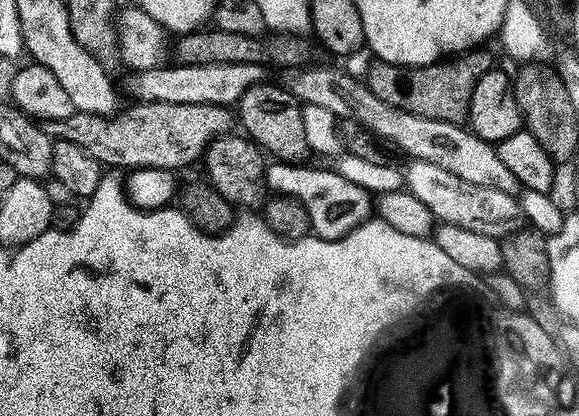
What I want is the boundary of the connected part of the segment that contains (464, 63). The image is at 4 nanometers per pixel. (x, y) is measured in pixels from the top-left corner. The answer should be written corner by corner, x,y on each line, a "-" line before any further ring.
483,46
472,48
416,68
406,68
400,64
375,60
367,68
365,83
369,86
369,90
373,90
373,94
377,94
377,98
381,98
381,102
389,102
389,106
393,106
397,110
405,110
409,114
417,114
421,118
437,118
437,122
463,124
469,114
469,102
473,102
473,90
477,87
477,82
481,82
481,74
485,74
493,67
493,60
485,49
486,47

